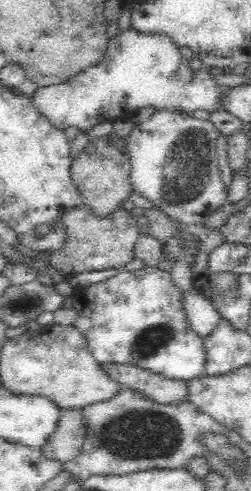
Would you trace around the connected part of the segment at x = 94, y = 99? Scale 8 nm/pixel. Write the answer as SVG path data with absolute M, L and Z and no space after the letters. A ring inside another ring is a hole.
M131 26L119 30L116 36L109 38L104 58L92 67L80 72L64 83L38 87L32 93L32 104L56 128L64 130L69 126L87 129L103 122L116 123L119 120L130 119L142 108L168 109L178 112L208 111L220 109L218 98L224 88L214 80L214 74L209 69L194 71L189 60L182 57L180 47L162 32L140 32Z

